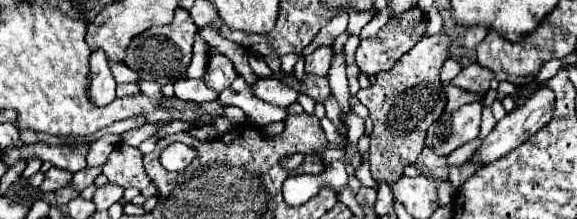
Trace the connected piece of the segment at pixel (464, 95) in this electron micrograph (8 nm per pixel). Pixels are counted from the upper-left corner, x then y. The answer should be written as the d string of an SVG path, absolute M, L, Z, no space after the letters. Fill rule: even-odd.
M447 85L445 91L447 91L447 107L445 107L445 113L453 113L461 105L467 105L471 101L481 101L483 99L483 95L473 95L471 91L459 89L455 85Z

